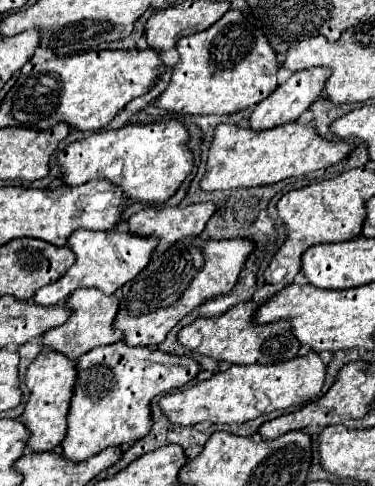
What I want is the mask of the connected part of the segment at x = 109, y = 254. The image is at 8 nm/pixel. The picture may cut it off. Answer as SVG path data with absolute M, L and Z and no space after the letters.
M76 230L68 246L76 254L76 264L56 282L44 286L34 294L34 302L42 306L54 306L54 304L66 304L68 296L78 290L78 288L98 288L104 294L114 294L118 288L122 288L126 282L130 282L138 272L142 272L150 258L152 252L158 246L156 236L136 236L128 232L94 232L94 230Z

